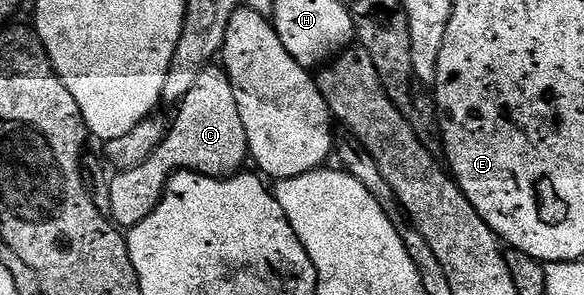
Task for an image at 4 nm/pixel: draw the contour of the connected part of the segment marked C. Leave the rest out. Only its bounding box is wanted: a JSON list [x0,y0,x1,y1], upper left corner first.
[108,67,250,229]

